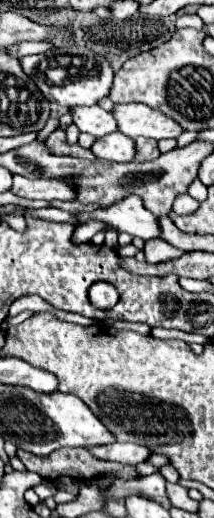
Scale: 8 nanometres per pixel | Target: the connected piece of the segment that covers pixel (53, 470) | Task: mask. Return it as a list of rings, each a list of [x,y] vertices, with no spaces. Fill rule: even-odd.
[[[17,449],[17,457],[23,461],[27,471],[39,473],[47,481],[55,481],[59,475],[71,475],[75,479],[93,479],[103,473],[115,471],[119,477],[137,477],[133,467],[109,463],[93,457],[87,449],[57,449],[49,457],[33,457]]]

